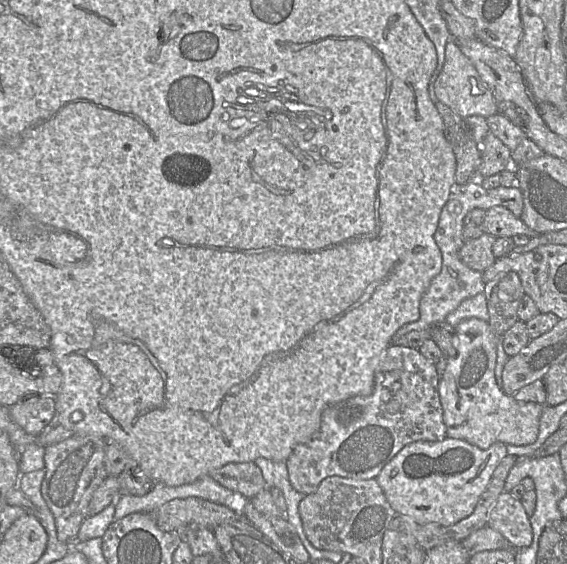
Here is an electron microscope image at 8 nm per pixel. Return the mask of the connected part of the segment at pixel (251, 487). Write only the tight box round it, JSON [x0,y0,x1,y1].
[209,462,268,500]

